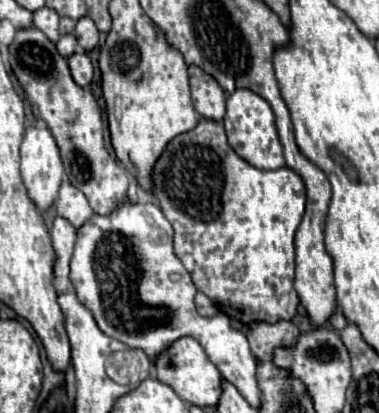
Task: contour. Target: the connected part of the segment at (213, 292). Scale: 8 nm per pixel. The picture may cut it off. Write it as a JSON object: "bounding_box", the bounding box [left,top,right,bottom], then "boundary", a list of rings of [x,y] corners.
{"bounding_box":[154,119,306,325],"boundary":[[[202,119],[192,131],[182,133],[180,137],[174,137],[168,143],[168,149],[162,153],[162,157],[160,157],[160,161],[156,163],[156,169],[154,169],[154,197],[156,197],[158,205],[162,207],[164,215],[168,217],[168,221],[174,227],[174,253],[176,253],[176,257],[188,269],[196,289],[202,291],[204,295],[208,295],[208,299],[218,307],[218,311],[222,311],[230,319],[246,323],[246,325],[256,323],[256,321],[264,321],[264,323],[276,323],[276,321],[282,321],[282,319],[290,321],[298,313],[300,297],[294,289],[294,235],[298,231],[298,225],[300,225],[302,215],[304,215],[304,205],[306,205],[306,189],[304,189],[304,183],[302,183],[300,175],[296,175],[288,167],[274,169],[274,171],[264,171],[264,169],[252,167],[242,157],[238,157],[234,153],[234,149],[228,145],[222,123]]]}

